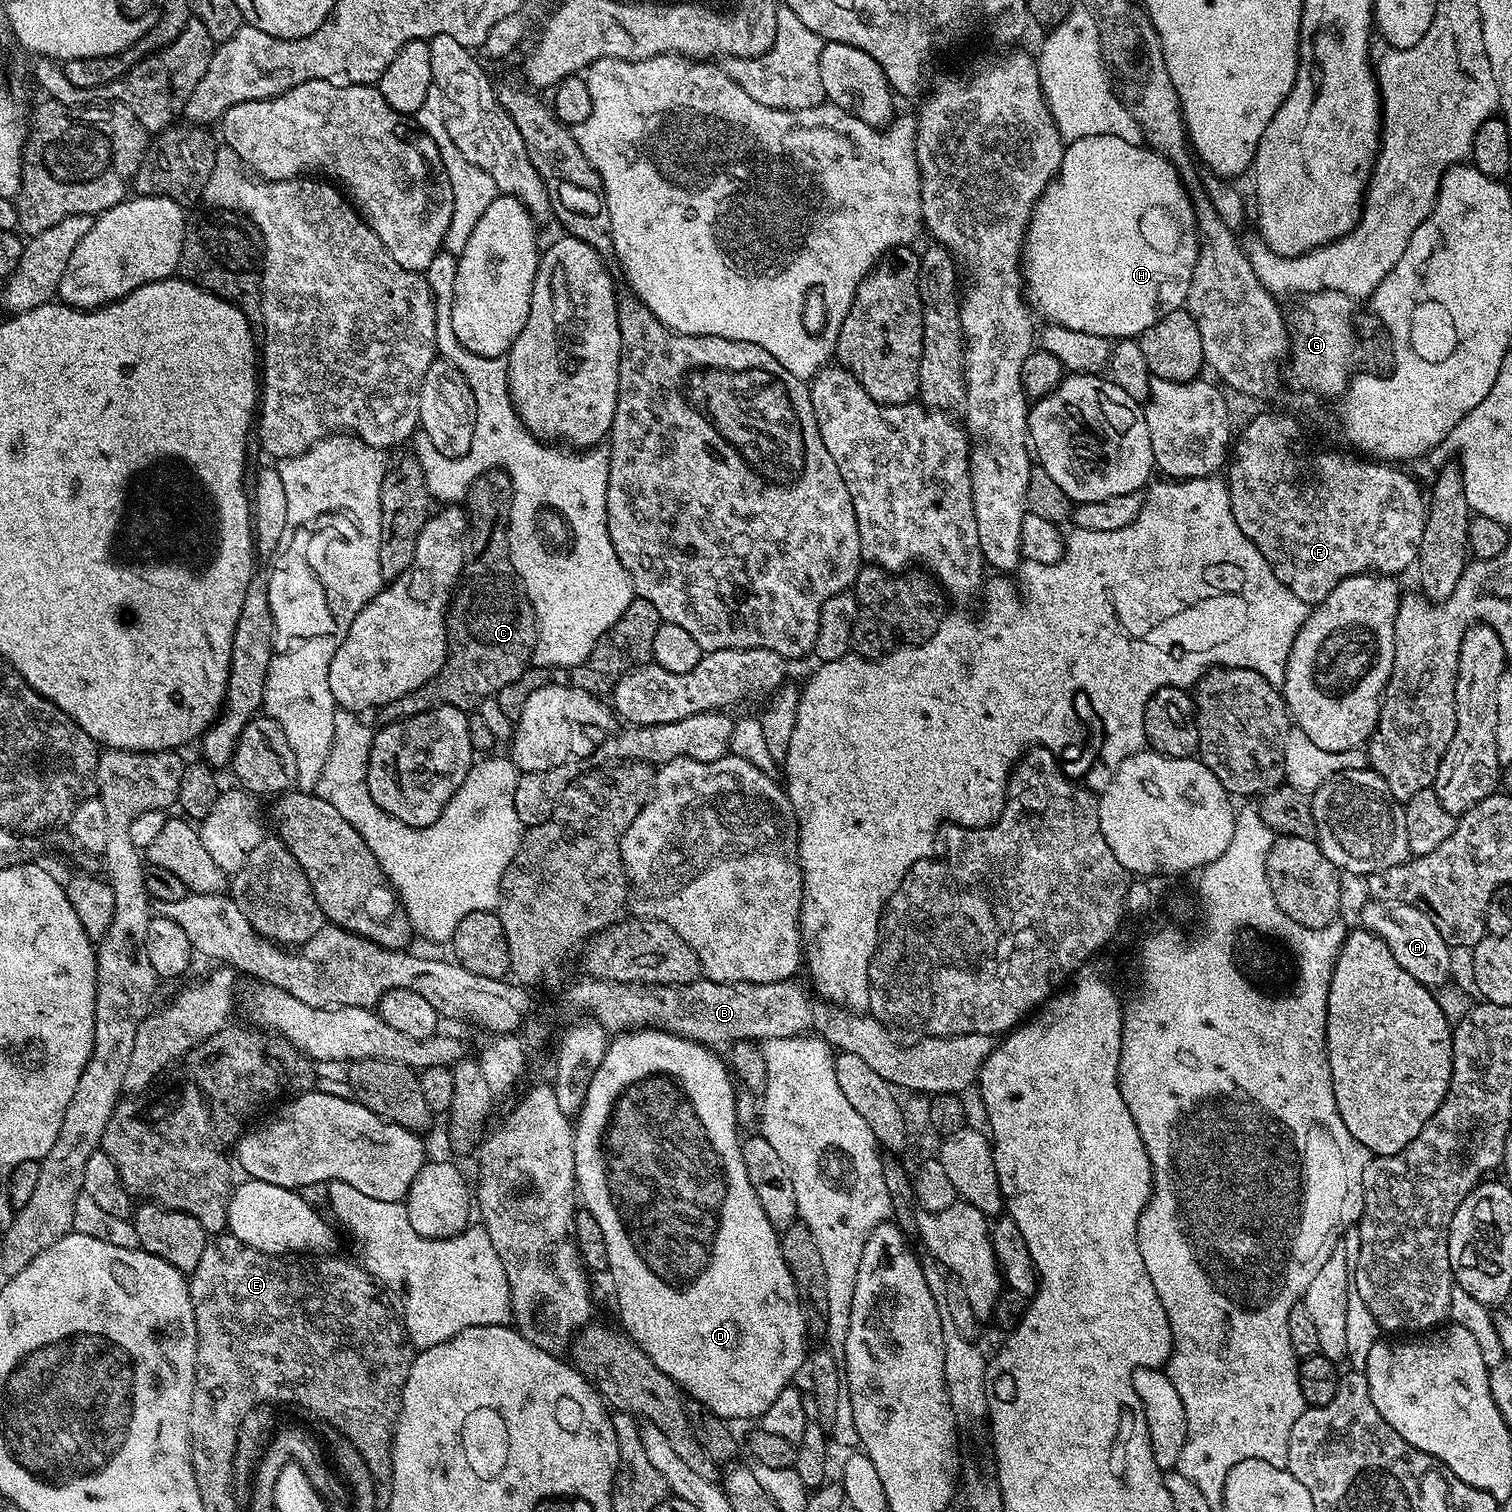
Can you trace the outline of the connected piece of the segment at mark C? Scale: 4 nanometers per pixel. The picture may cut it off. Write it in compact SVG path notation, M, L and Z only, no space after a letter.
M491 468L483 472L468 488L466 511L470 525L470 551L464 561L464 570L459 584L452 593L452 602L448 605L448 657L434 678L430 678L418 690L398 698L379 709L379 723L392 724L395 720L410 718L422 714L431 708L454 706L472 710L480 701L495 697L502 686L513 686L532 662L538 643L538 625L521 585L518 583L512 564L508 560L508 538L506 521L512 508L512 480L503 468Z

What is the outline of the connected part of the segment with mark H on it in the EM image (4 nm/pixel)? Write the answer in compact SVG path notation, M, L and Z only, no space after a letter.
M1094 134L1071 141L1064 149L1064 157L1056 176L1046 186L1044 193L1032 211L1028 223L1028 233L1024 235L1022 253L1022 283L1026 289L1026 299L1037 313L1041 312L1045 321L1061 324L1070 330L1082 330L1084 334L1098 334L1109 338L1138 338L1161 316L1181 311L1185 307L1190 290L1190 278L1194 274L1194 262L1198 258L1200 237L1196 235L1196 208L1176 167L1162 158L1152 148L1140 142L1133 142L1114 134Z

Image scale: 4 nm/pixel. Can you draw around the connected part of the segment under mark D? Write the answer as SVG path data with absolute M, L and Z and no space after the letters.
M642 1028L617 1035L609 1043L600 1068L590 1082L590 1090L586 1090L586 1102L581 1106L574 1124L576 1187L583 1207L594 1214L602 1235L606 1237L608 1272L616 1283L616 1304L620 1307L623 1331L648 1355L650 1362L654 1362L654 1366L658 1366L658 1370L669 1376L691 1399L702 1402L702 1406L729 1422L755 1421L766 1414L766 1410L770 1410L770 1405L778 1399L778 1394L795 1381L792 1379L796 1371L805 1367L809 1351L809 1325L804 1319L804 1305L796 1292L794 1278L782 1258L781 1233L770 1226L770 1218L766 1218L766 1213L762 1211L762 1202L758 1202L742 1162L742 1136L736 1133L734 1077L729 1065L712 1052L715 1051L707 1044L699 1044L659 1028Z

